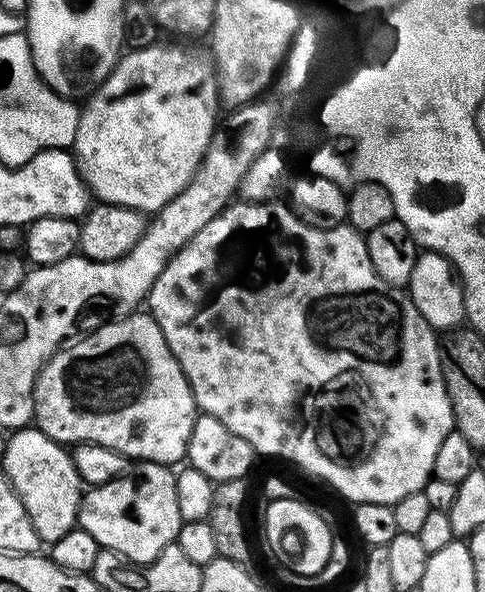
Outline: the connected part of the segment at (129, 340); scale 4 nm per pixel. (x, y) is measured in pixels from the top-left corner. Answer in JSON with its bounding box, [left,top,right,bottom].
[32,312,196,467]

